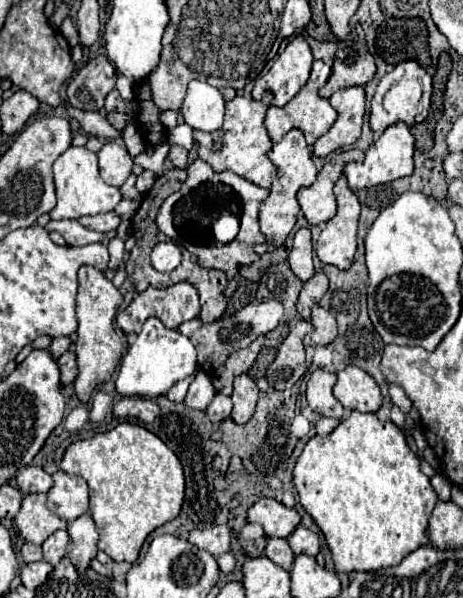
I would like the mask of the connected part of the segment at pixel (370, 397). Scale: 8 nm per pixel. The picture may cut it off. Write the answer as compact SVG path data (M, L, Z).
M347 365L337 373L335 397L345 409L357 409L361 413L375 413L381 407L381 391L375 379L355 365Z

